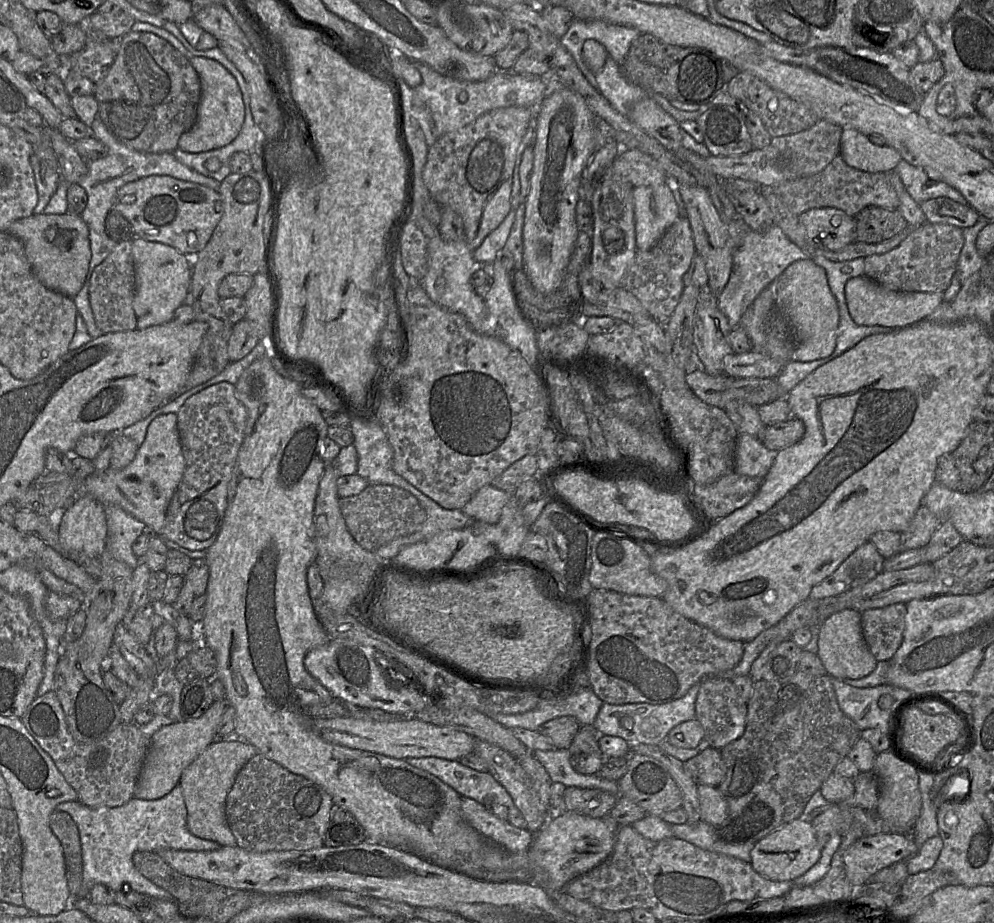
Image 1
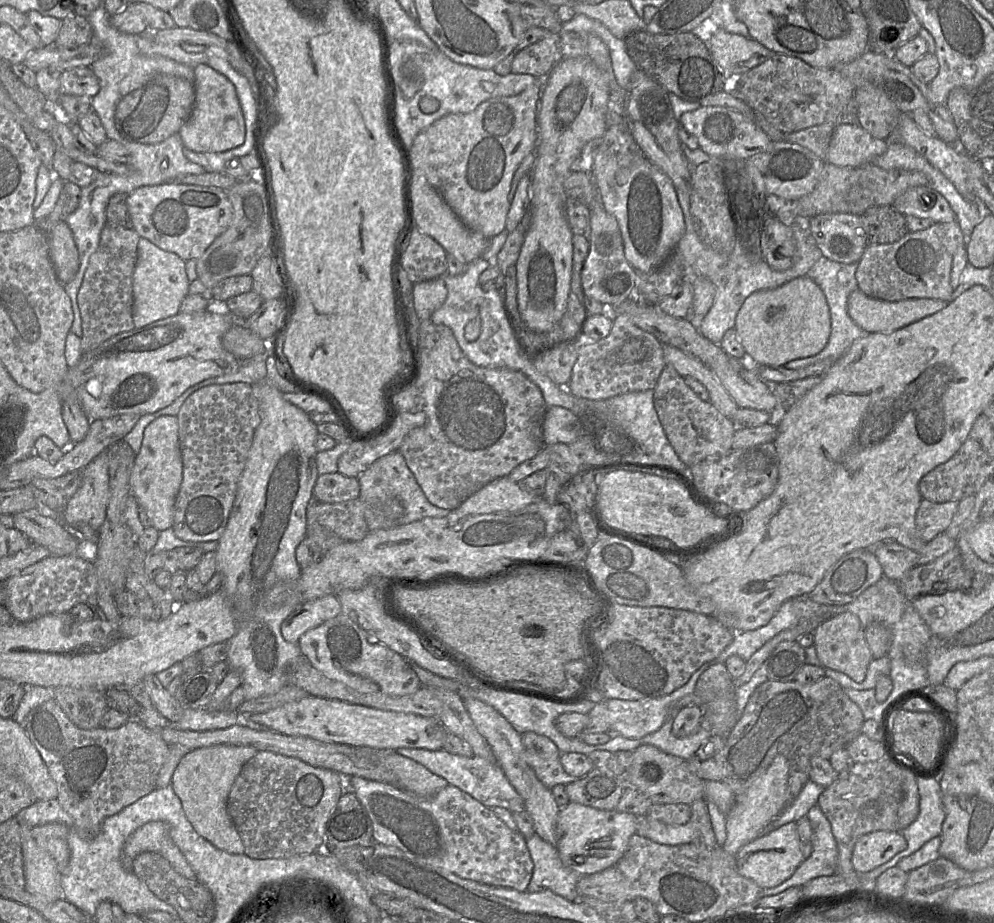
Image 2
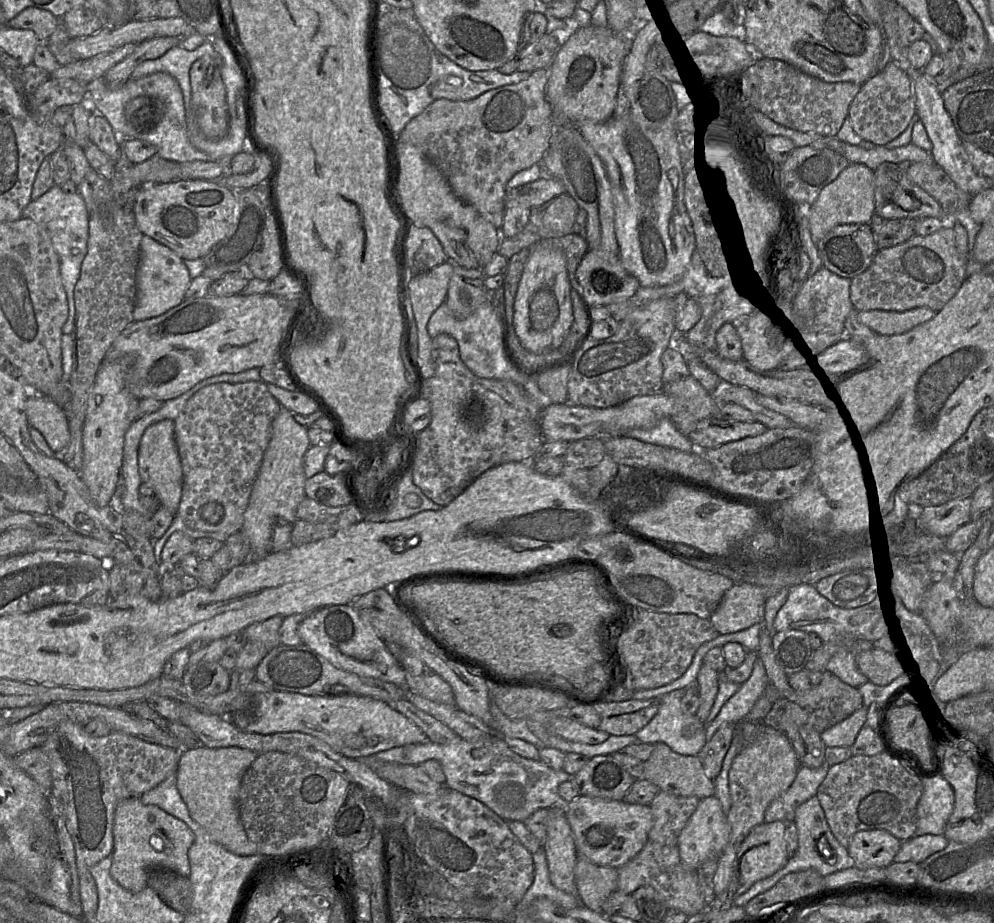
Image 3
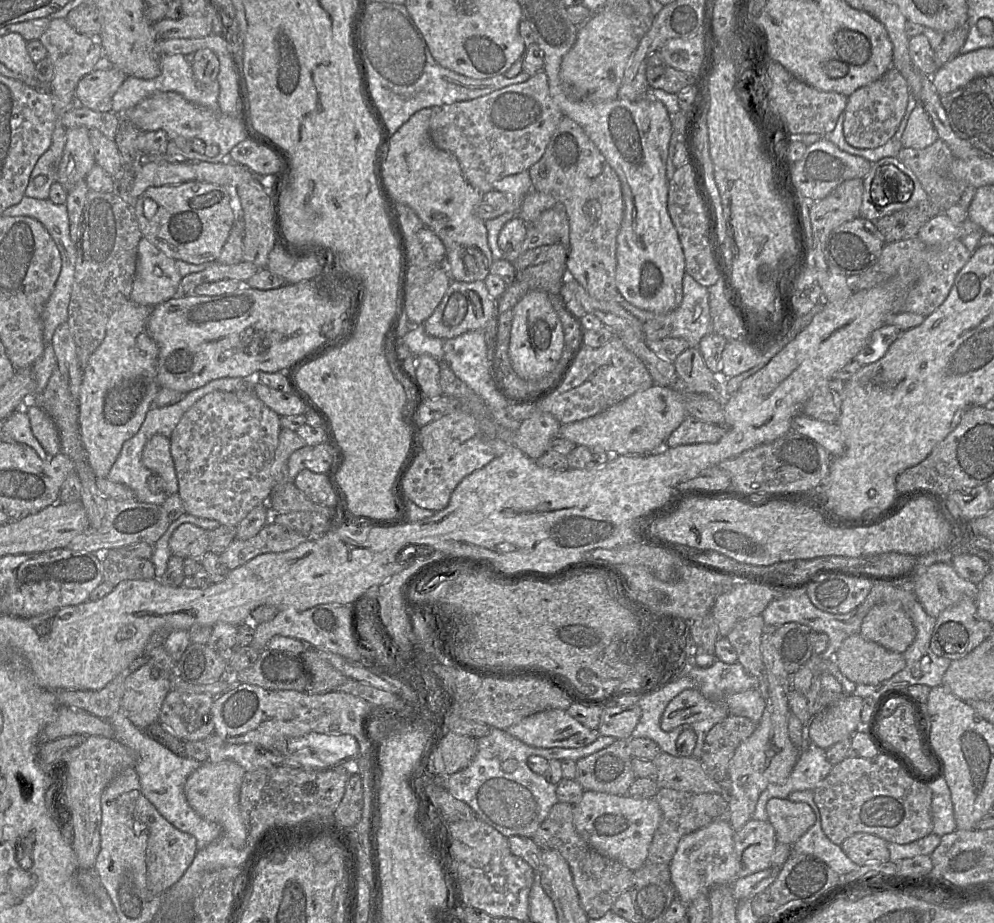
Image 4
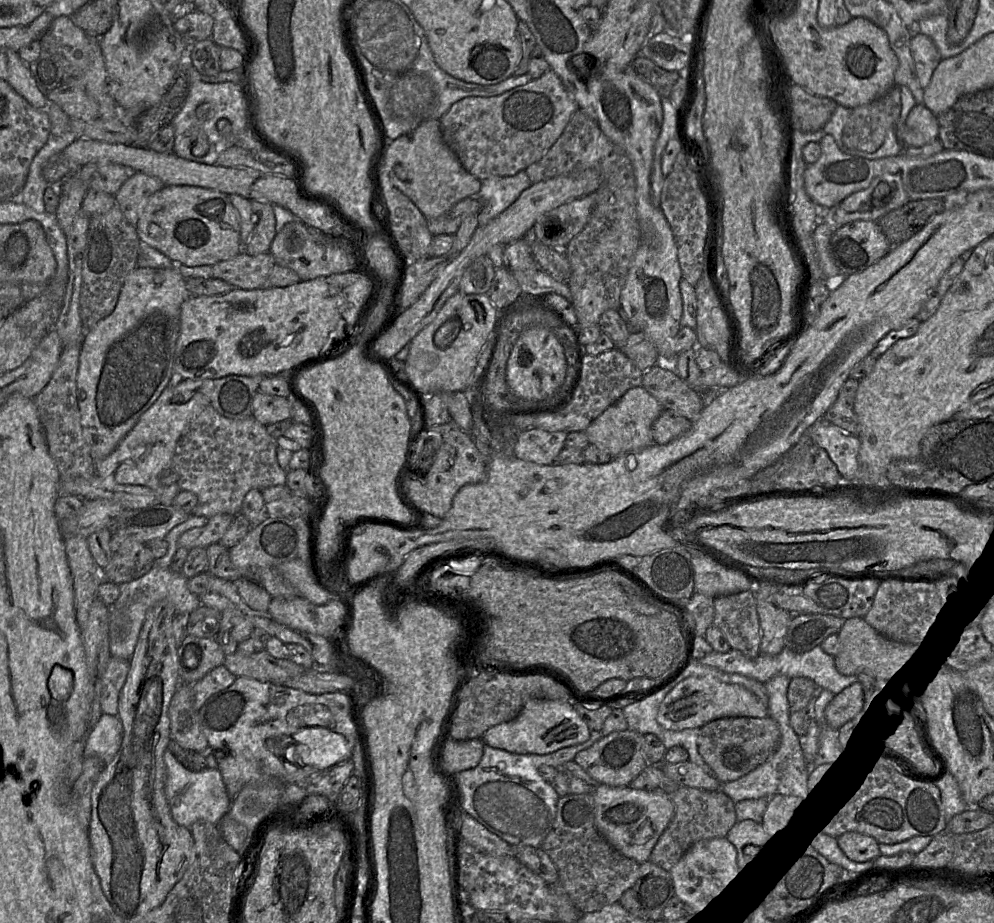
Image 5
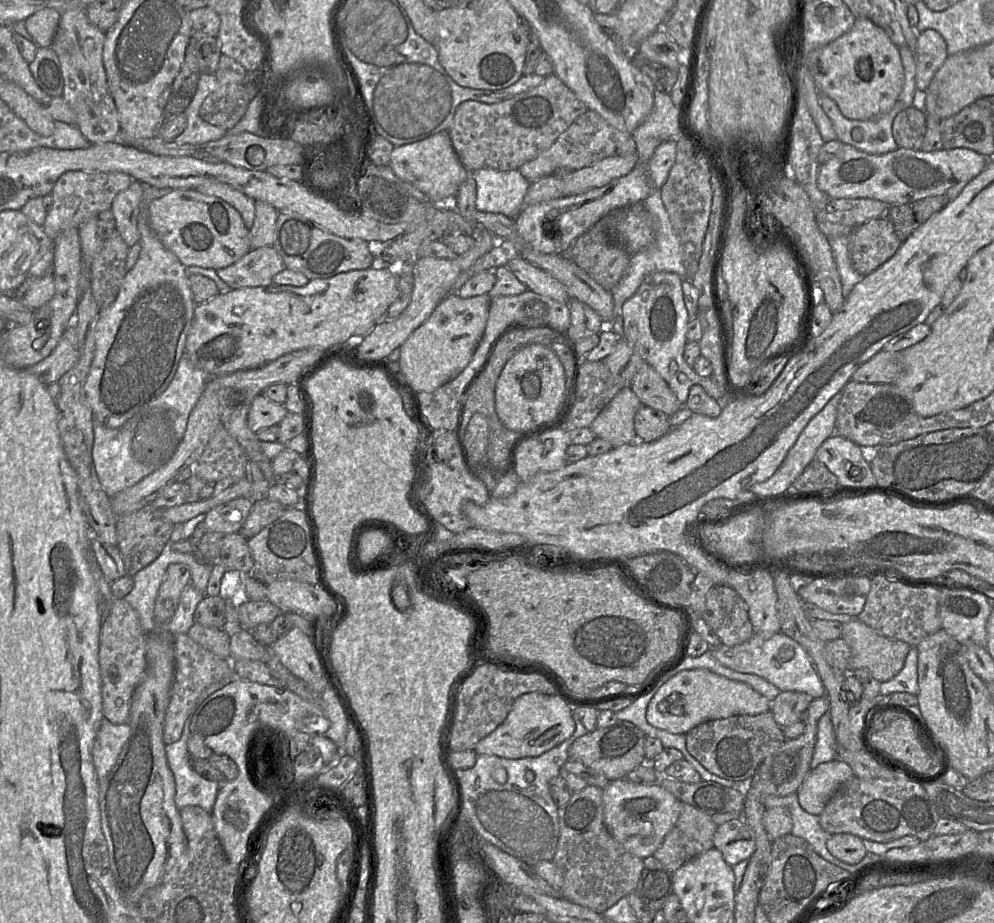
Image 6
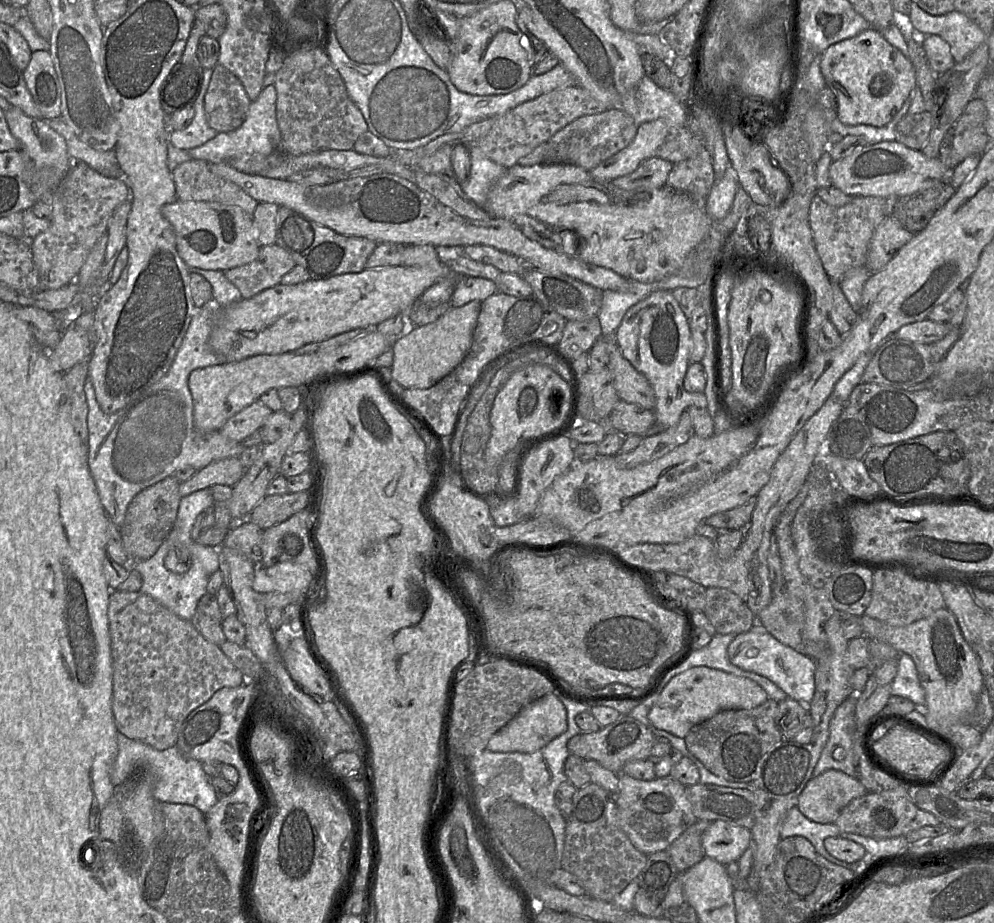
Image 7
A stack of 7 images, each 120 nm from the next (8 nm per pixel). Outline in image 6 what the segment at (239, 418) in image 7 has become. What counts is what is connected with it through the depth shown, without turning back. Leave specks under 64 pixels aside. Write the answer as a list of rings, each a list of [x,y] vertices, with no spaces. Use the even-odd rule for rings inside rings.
[[[259,394],[253,400],[248,413],[248,426],[254,433],[273,425],[279,425],[288,411],[285,404],[281,405]]]

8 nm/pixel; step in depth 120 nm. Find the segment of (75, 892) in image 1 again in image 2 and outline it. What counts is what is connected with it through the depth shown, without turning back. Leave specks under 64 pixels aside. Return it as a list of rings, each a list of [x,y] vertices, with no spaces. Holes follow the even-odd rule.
[[[52,822],[34,827],[31,831],[37,845],[50,854],[62,872],[70,856],[67,844],[68,828],[62,823]]]

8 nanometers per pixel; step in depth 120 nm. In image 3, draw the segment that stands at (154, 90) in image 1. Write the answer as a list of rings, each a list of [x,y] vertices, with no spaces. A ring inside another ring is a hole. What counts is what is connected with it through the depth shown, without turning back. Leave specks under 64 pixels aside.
[[[139,96],[129,102],[125,114],[128,124],[137,132],[148,133],[154,130],[165,112],[162,100],[155,96]]]

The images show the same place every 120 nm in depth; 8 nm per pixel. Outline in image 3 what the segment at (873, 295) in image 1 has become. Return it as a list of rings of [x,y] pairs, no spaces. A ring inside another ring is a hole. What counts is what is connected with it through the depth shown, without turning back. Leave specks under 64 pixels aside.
[[[928,307],[906,311],[865,310],[859,311],[858,320],[878,334],[893,335],[906,332],[929,321],[936,312]]]

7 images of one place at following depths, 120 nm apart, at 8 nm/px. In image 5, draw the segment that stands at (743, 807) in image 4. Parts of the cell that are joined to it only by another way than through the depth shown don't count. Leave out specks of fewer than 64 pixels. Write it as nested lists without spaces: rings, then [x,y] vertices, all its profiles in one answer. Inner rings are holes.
[[[758,600],[757,614],[761,630],[759,653],[777,655],[784,648],[784,639],[792,620],[792,614],[767,600]]]

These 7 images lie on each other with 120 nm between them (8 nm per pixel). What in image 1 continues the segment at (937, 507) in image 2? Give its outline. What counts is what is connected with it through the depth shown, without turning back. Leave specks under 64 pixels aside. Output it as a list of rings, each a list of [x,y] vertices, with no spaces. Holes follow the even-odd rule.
[[[920,505],[914,518],[901,533],[901,551],[925,547],[941,521],[926,507]]]

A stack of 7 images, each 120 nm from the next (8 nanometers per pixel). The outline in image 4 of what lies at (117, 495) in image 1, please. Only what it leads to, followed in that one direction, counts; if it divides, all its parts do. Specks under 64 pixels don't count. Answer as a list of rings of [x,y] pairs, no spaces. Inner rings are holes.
[[[161,434],[154,435],[145,445],[142,453],[143,464],[159,475],[165,483],[165,492],[178,493],[178,479],[171,454],[170,438]]]

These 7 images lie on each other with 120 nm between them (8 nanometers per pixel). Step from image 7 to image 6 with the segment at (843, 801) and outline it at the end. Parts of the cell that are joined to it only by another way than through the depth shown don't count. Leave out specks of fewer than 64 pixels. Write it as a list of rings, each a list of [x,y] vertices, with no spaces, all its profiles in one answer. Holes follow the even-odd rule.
[[[836,758],[811,769],[797,791],[801,807],[808,813],[820,815],[839,787],[854,776],[850,765]]]

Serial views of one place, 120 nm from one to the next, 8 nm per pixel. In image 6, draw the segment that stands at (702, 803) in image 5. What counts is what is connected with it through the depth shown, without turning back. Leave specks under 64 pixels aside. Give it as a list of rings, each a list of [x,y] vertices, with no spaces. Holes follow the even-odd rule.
[[[681,803],[678,820],[653,856],[674,872],[687,861],[714,847],[713,837],[717,828],[711,815]]]

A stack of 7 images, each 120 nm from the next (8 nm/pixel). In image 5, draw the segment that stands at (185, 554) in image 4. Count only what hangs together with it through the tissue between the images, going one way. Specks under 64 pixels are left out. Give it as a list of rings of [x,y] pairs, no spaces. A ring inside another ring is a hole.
[[[217,514],[209,518],[207,524],[202,527],[190,529],[180,535],[178,543],[180,547],[187,548],[207,548],[219,543],[235,516],[230,514]]]

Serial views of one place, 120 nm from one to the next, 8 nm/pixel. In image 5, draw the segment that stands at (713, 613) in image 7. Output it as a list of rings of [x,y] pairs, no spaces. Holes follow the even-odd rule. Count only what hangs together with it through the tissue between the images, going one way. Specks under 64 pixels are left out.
[[[754,590],[717,597],[713,604],[713,625],[722,632],[730,648],[748,658],[757,657],[761,630]]]

